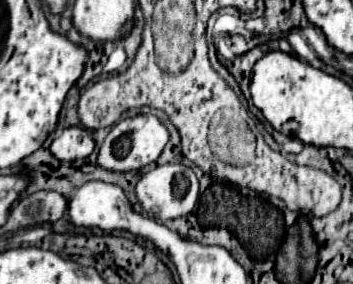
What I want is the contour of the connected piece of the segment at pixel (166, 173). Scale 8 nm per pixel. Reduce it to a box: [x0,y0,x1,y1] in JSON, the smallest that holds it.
[135,164,199,220]

